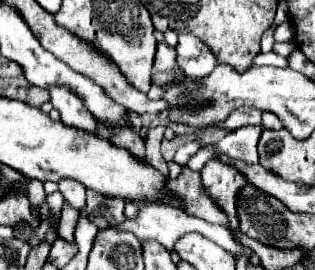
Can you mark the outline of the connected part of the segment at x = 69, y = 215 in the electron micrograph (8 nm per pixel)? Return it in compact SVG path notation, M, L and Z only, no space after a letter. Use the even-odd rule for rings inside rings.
M65 205L63 211L65 213L61 215L61 221L59 221L59 237L69 241L69 239L73 239L73 231L75 231L75 223L77 223L79 213L75 213L69 205Z

